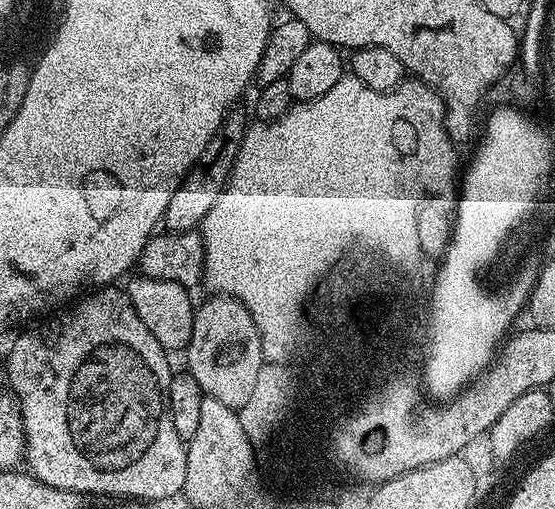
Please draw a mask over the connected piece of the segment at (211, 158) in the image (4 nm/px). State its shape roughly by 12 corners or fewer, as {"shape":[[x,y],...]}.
{"shape":[[223,121],[173,190],[162,227],[202,225],[227,188],[248,121]]}

